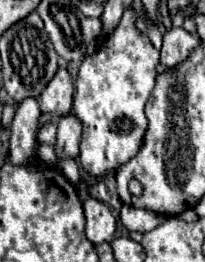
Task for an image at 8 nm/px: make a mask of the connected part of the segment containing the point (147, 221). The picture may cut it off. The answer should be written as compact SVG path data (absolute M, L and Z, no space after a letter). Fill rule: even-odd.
M124 204L120 208L120 220L128 230L136 230L136 232L150 232L152 228L156 228L158 224L162 224L166 218L152 212L152 210L144 210L144 208L134 208Z

